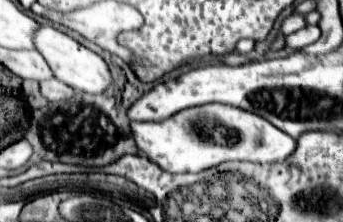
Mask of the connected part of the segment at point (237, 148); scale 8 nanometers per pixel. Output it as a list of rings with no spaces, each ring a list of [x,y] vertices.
[[[219,103],[179,111],[165,123],[137,123],[133,133],[141,153],[169,173],[199,173],[225,161],[251,161],[261,165],[281,163],[289,159],[297,147],[295,139],[271,125],[267,119]]]

